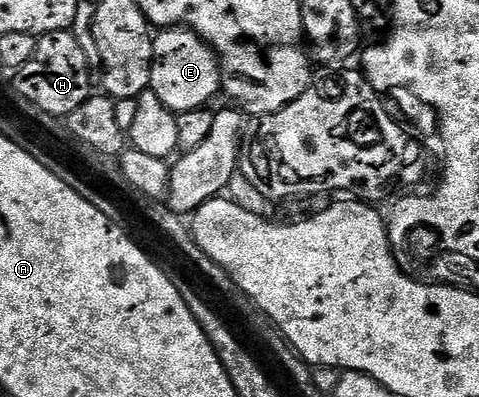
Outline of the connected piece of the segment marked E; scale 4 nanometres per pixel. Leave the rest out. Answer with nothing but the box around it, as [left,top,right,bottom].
[149,27,221,114]

